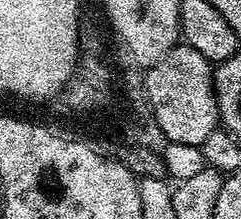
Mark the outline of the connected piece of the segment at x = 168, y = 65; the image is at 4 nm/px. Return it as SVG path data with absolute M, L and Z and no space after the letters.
M177 43L170 51L166 51L166 55L162 55L162 59L158 59L158 63L147 66L144 85L150 106L150 117L154 125L165 132L169 141L203 146L206 135L210 135L218 128L220 112L212 82L213 72L213 62L208 61L206 55L194 51L194 47L183 43Z

